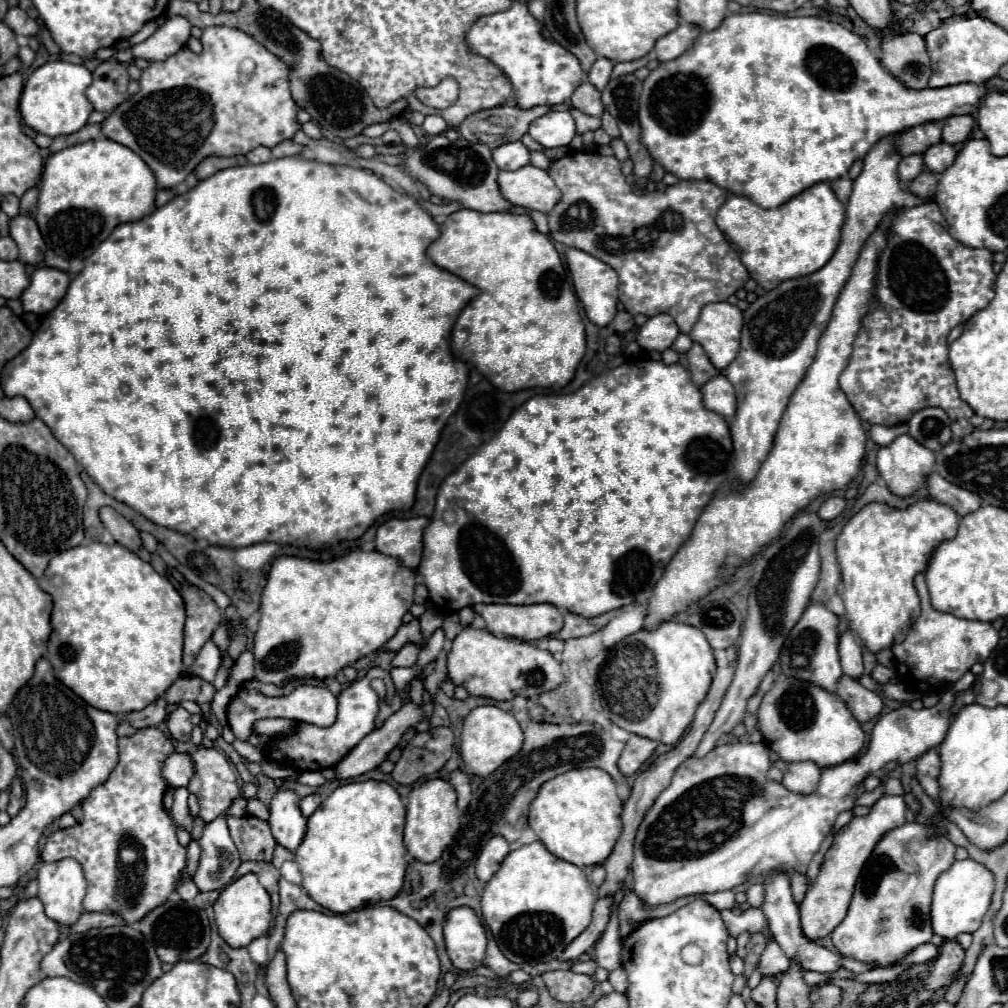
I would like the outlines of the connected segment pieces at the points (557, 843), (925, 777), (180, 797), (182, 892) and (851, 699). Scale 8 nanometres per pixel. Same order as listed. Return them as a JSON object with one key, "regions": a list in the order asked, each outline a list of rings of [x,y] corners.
{"regions":[[[[576,768],[544,782],[538,796],[530,804],[528,824],[554,856],[576,866],[592,866],[592,864],[602,864],[610,856],[622,832],[620,814],[622,814],[622,800],[616,794],[616,784],[610,778],[610,774],[604,774],[604,770],[600,768]]],[[[928,750],[916,762],[918,762],[916,778],[918,778],[920,786],[924,788],[924,792],[936,804],[940,804],[940,784],[938,784],[938,776],[940,776],[940,756],[934,750]]],[[[176,788],[170,814],[172,814],[176,826],[192,832],[192,816],[190,816],[190,810],[188,810],[188,790],[186,788]]],[[[186,880],[186,882],[178,888],[178,896],[180,896],[182,900],[192,900],[192,898],[196,898],[196,894],[198,894],[198,888],[196,888],[196,884],[194,884],[192,880]]],[[[844,676],[838,682],[838,690],[836,694],[840,696],[840,700],[848,706],[848,710],[854,714],[854,718],[864,724],[872,718],[876,718],[882,710],[882,698],[878,692],[866,690],[860,682],[852,680],[850,676]]]]}

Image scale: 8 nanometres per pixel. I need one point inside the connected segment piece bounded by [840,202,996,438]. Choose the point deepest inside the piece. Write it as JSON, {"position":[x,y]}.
{"position":[927,282]}

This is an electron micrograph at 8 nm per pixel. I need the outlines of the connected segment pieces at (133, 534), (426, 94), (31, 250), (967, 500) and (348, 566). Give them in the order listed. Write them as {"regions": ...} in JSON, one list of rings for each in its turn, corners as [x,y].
{"regions":[[[[102,506],[100,508],[100,520],[106,526],[106,530],[114,536],[114,540],[118,544],[122,544],[122,546],[126,546],[130,550],[138,550],[142,546],[138,530],[122,514],[118,514],[114,508]]],[[[444,78],[436,88],[416,88],[416,98],[432,108],[448,108],[458,98],[458,84],[454,78]]],[[[16,216],[10,222],[10,236],[18,246],[18,260],[24,262],[26,266],[36,266],[38,262],[44,260],[44,252],[46,252],[46,244],[40,236],[40,230],[34,222],[34,218],[30,216]]],[[[936,472],[928,478],[926,486],[936,502],[944,502],[946,506],[952,506],[958,516],[966,516],[982,506],[982,498],[978,494],[972,494],[970,490],[964,490],[964,488],[940,478],[940,474],[936,474]]],[[[348,550],[332,560],[308,560],[298,556],[280,556],[272,562],[268,582],[262,592],[262,618],[254,638],[254,678],[270,684],[284,684],[288,678],[328,678],[344,666],[376,652],[400,628],[402,616],[412,606],[416,572],[400,566],[378,550]]]]}

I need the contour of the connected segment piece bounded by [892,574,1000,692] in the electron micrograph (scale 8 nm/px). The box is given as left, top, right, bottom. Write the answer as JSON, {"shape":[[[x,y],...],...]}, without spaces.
{"shape":[[[916,574],[914,586],[920,596],[922,614],[910,628],[906,640],[902,644],[892,646],[892,652],[900,664],[896,666],[900,682],[906,684],[910,690],[930,692],[932,688],[944,688],[944,686],[954,684],[958,678],[962,678],[972,668],[972,664],[984,662],[988,654],[996,648],[1000,636],[990,622],[956,618],[952,614],[934,610],[930,604],[928,590],[926,590],[924,574]]]}

